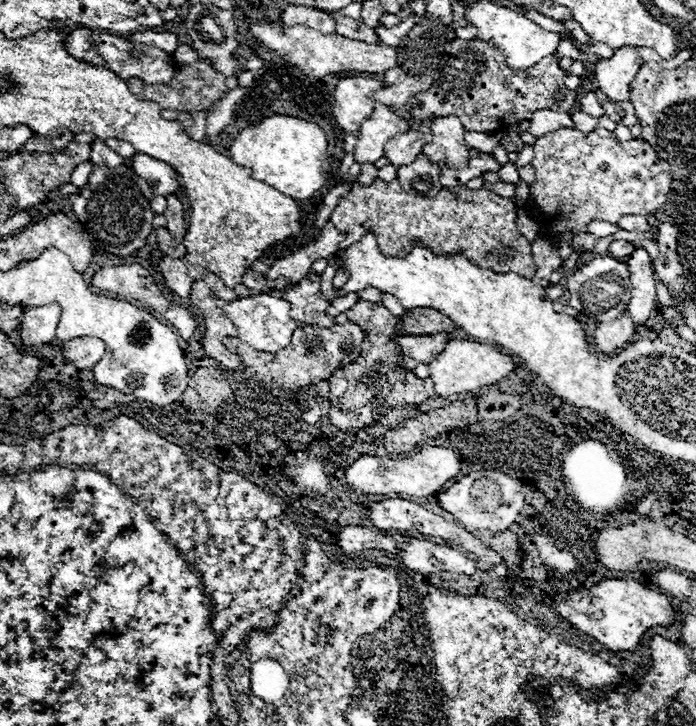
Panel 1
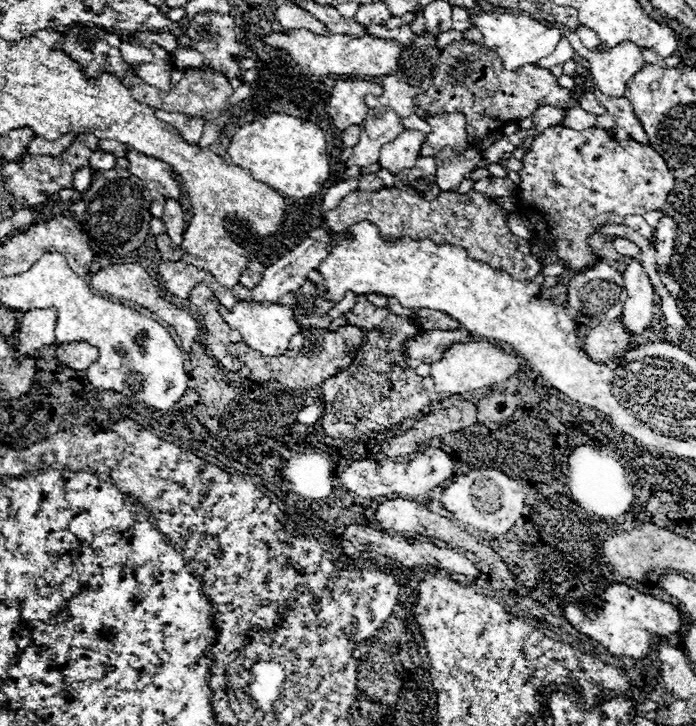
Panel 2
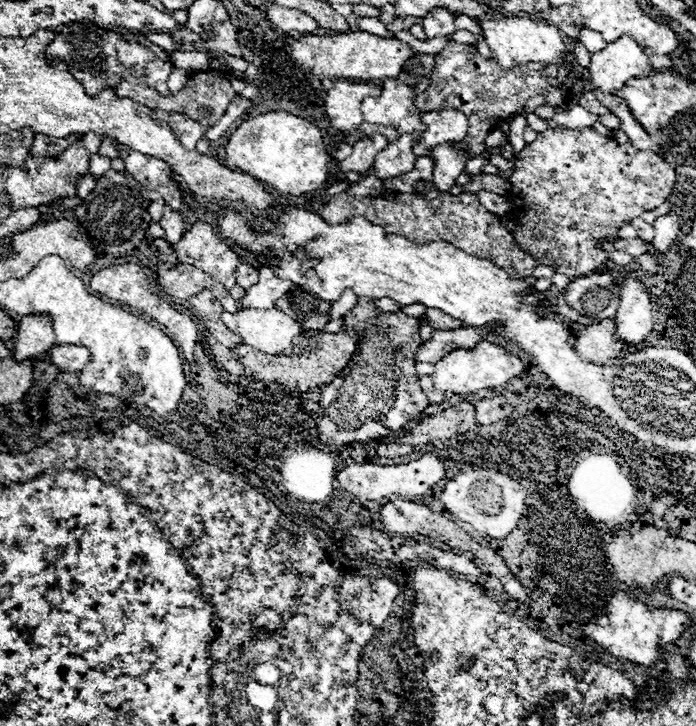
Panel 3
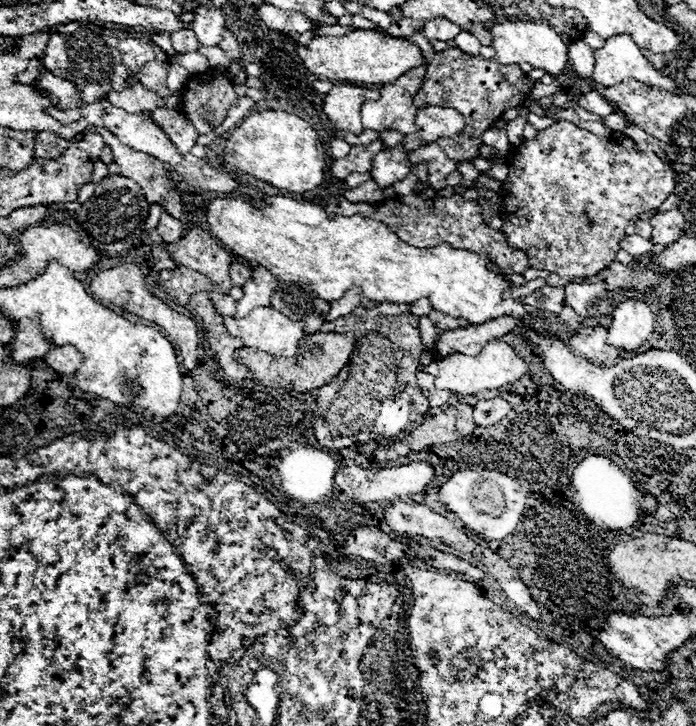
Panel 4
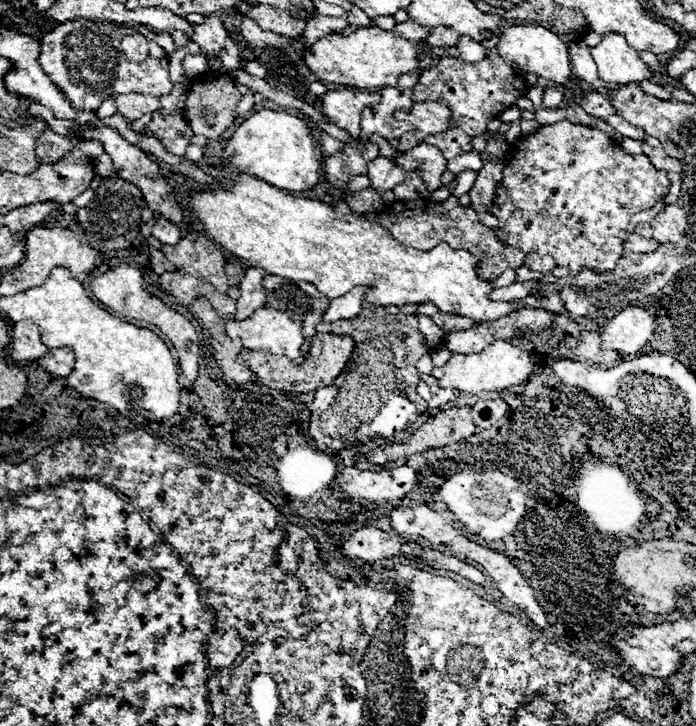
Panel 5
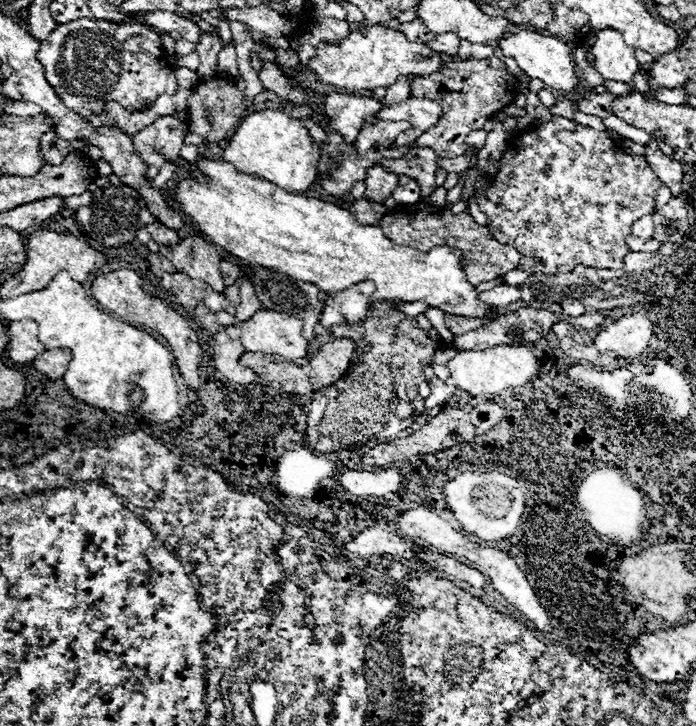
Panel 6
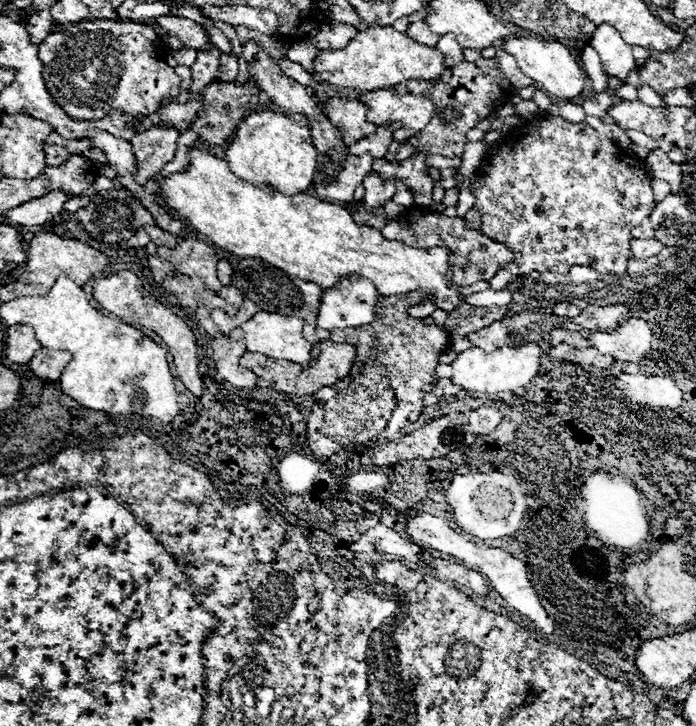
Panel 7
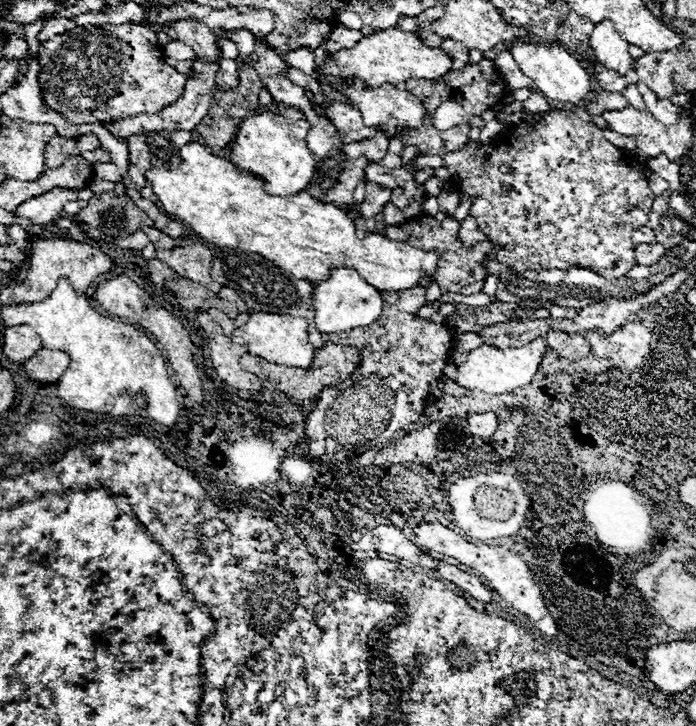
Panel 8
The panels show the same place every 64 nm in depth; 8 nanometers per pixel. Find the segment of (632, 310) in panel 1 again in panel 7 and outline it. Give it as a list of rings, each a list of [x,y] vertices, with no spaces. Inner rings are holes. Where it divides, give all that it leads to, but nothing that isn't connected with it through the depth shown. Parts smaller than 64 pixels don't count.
[[[628,318],[608,332],[592,332],[590,344],[600,354],[610,354],[616,362],[638,362],[640,356],[650,356],[654,332],[644,318]]]

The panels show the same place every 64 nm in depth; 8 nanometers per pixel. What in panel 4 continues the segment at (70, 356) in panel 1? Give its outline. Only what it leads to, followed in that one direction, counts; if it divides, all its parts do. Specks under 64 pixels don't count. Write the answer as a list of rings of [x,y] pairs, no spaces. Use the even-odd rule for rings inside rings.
[[[52,346],[52,350],[44,356],[44,362],[58,374],[74,374],[82,360],[84,356],[74,346]]]

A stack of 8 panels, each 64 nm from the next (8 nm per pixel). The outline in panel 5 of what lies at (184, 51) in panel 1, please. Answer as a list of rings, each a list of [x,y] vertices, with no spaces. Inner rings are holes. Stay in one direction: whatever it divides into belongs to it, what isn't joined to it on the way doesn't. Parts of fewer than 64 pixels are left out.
[[[186,54],[186,56],[184,56],[184,60],[182,60],[182,66],[184,66],[184,70],[186,70],[188,74],[196,76],[196,74],[206,72],[208,62],[206,62],[206,58],[204,58],[204,56],[200,56],[200,54]]]

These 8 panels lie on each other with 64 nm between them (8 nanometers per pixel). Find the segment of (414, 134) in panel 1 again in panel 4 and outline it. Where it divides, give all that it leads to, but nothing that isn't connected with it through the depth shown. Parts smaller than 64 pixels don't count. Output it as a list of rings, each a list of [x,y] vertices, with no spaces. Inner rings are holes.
[[[404,144],[386,146],[380,154],[376,154],[370,170],[372,178],[382,188],[388,188],[392,182],[402,180],[404,176],[408,176],[408,172],[410,164],[408,164],[408,150],[404,148]]]

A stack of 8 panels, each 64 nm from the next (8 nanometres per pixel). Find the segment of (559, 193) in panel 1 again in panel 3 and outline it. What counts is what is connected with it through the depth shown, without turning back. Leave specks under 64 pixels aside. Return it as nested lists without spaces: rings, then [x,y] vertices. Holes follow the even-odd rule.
[[[548,128],[540,132],[532,144],[526,144],[526,148],[518,156],[514,156],[514,160],[516,168],[508,178],[512,184],[508,194],[512,202],[510,218],[514,218],[520,226],[514,238],[518,238],[520,246],[524,246],[524,252],[532,254],[532,258],[538,260],[538,266],[556,266],[556,272],[570,278],[600,270],[606,262],[606,254],[600,250],[598,240],[612,238],[614,242],[618,238],[618,228],[628,224],[634,216],[640,216],[642,212],[654,210],[664,204],[676,180],[674,168],[656,152],[638,150],[632,146],[632,142],[618,144],[614,138],[602,136],[594,128]]]

